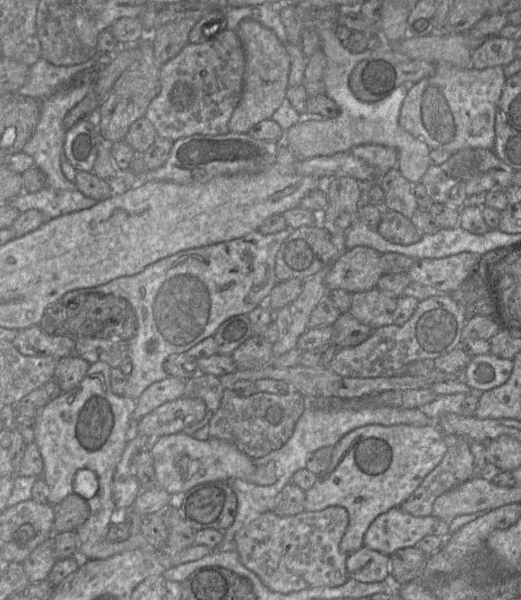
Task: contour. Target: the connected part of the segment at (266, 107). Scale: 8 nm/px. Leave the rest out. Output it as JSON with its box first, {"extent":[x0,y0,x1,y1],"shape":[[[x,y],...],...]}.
{"extent":[228,20,289,133],"shape":[[[242,20],[235,30],[245,53],[242,95],[228,122],[229,132],[247,133],[253,126],[268,120],[286,98],[289,55],[276,35],[259,22]]]}

